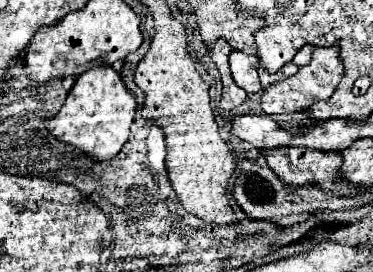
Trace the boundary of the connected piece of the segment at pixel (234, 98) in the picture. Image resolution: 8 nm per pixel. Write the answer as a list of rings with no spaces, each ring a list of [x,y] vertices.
[[[229,72],[229,78],[223,80],[223,82],[225,82],[225,86],[223,86],[223,96],[221,96],[221,106],[223,108],[235,108],[235,106],[239,106],[245,100],[247,92],[233,82],[231,72]]]

